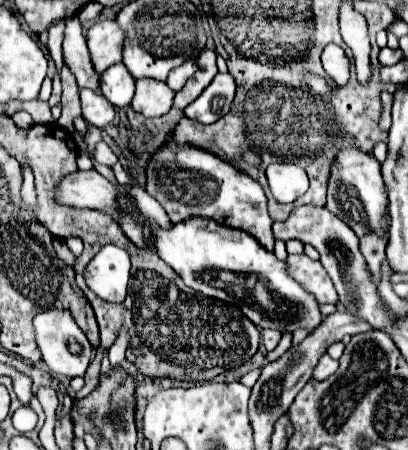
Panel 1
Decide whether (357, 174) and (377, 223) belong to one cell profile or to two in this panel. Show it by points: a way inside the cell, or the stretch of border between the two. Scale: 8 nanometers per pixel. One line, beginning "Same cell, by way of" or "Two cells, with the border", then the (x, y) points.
Same cell, by way of (373, 199)

